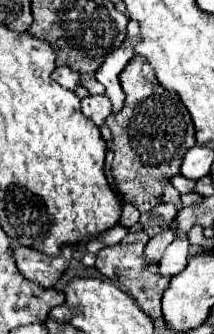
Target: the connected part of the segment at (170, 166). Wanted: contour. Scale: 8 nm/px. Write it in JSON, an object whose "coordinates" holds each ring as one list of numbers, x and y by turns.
{"coordinates":[[133,57,125,71,121,71,119,81,125,91,125,107,105,121,113,135,111,171,117,181,117,189,123,195,123,201,135,205,141,213,151,211,161,203,173,203,177,211,181,211,181,195,169,179,179,173,185,153,197,143,191,115,179,95,167,91,155,79,153,69,149,69,149,63,143,57]]}

